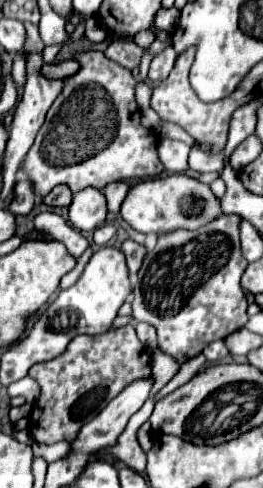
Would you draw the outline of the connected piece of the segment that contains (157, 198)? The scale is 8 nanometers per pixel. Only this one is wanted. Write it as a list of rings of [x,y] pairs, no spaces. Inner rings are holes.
[[[169,175],[141,181],[131,187],[131,193],[121,205],[121,217],[135,231],[145,235],[163,235],[175,229],[199,229],[221,215],[223,211],[219,209],[219,197],[211,191],[207,183],[201,183],[197,177],[189,175]]]

